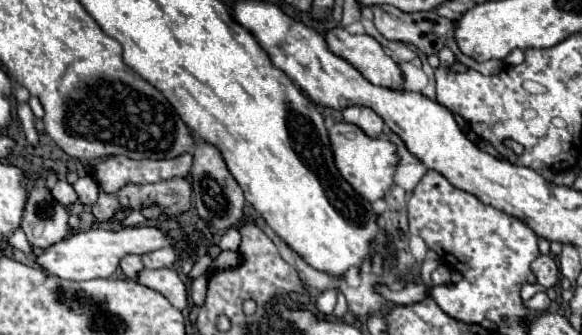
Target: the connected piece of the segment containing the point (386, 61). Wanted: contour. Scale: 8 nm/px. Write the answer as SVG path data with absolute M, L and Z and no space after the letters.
M333 27L327 31L325 41L335 55L351 63L369 83L393 89L403 87L399 65L385 55L373 37L351 35L343 27Z

